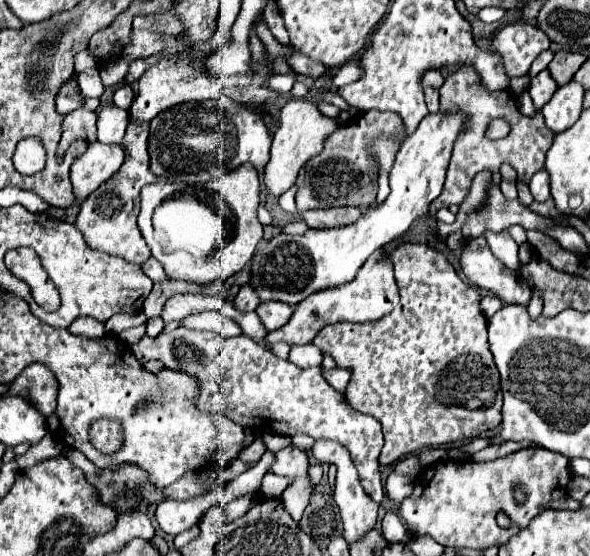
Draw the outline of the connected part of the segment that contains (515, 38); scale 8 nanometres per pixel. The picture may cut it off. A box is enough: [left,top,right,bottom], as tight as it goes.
[491,22,551,76]

